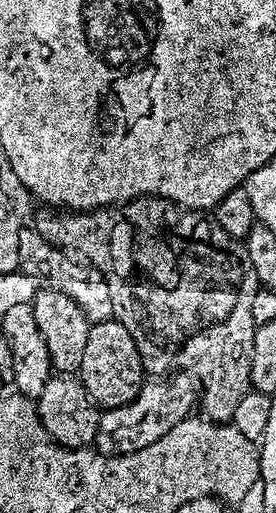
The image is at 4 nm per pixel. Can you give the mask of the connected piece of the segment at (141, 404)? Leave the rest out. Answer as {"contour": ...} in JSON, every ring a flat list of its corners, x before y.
{"contour":[[156,379,153,385,141,384,140,394,133,401,122,407,105,409,99,414,96,422,96,437,94,449,97,454,106,457,121,457,130,455,134,451,141,451,142,447,149,447,150,443,157,443,171,429,177,428,185,420,188,408,193,408,194,393,184,385,167,385,167,380]]}

